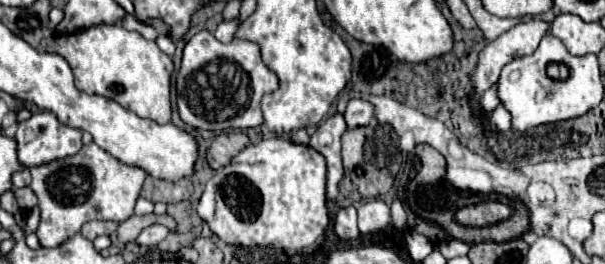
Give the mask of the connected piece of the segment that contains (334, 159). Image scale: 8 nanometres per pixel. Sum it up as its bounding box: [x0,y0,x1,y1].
[309,114,347,200]

